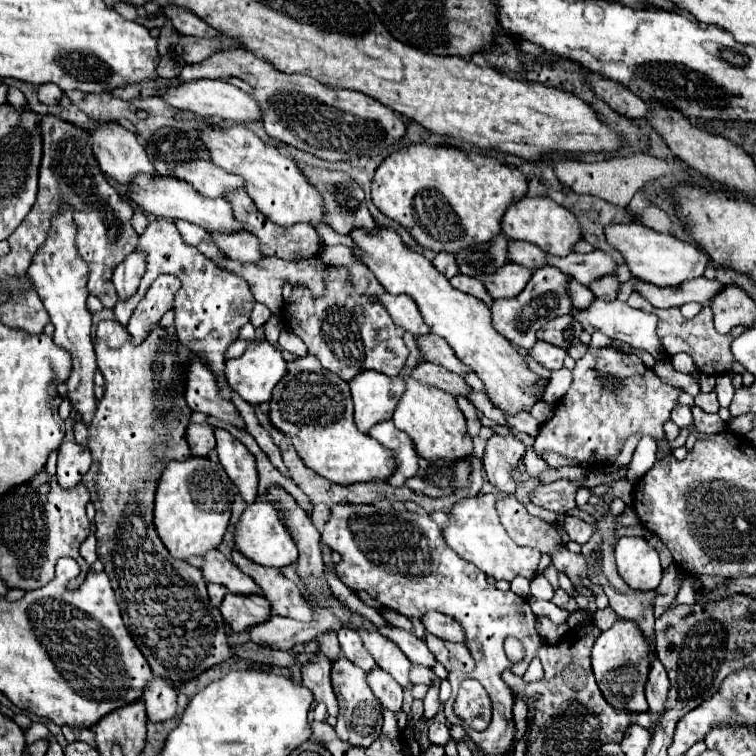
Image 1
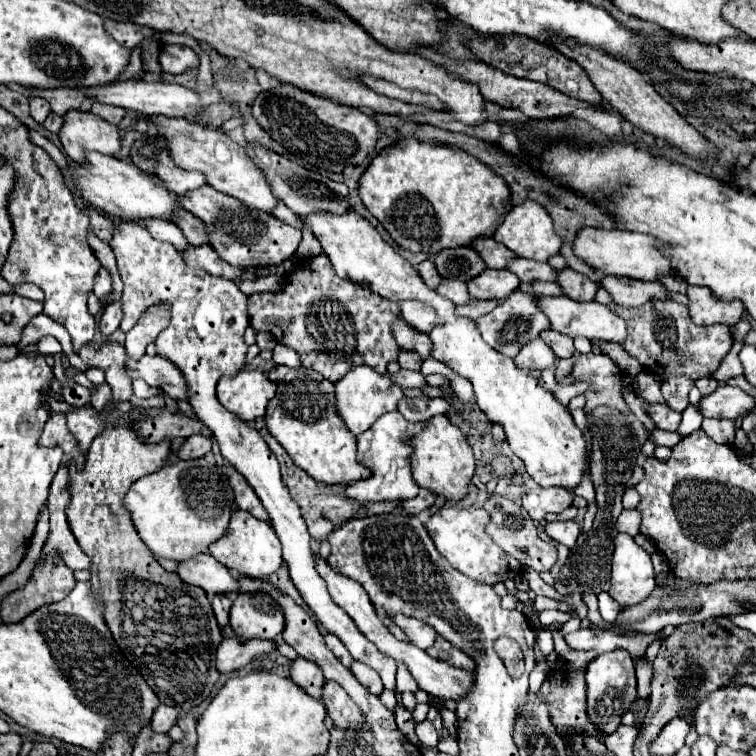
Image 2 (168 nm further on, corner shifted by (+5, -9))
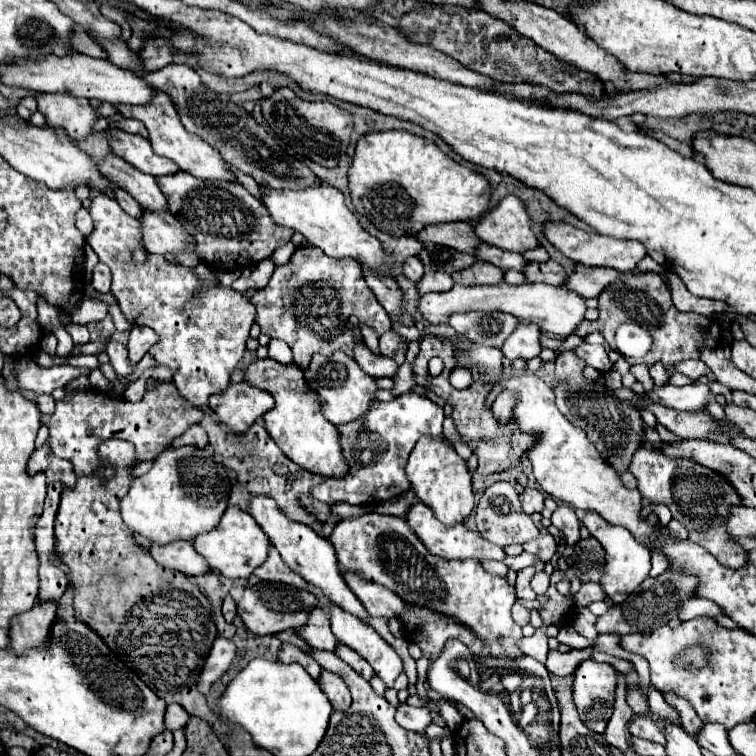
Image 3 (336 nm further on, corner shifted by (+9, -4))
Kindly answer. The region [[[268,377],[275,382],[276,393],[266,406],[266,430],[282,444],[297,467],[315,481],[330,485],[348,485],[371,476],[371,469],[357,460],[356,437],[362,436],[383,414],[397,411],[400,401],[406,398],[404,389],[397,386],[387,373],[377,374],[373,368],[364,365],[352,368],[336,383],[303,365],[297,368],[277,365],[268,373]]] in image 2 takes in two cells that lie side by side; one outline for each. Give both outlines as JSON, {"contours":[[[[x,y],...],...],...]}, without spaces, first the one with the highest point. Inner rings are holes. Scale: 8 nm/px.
{"contours":[[[[277,365],[268,373],[268,377],[275,382],[276,393],[266,406],[266,430],[282,444],[297,467],[302,468],[315,481],[330,485],[348,485],[371,476],[371,469],[357,460],[356,437],[347,429],[343,418],[337,412],[333,382],[303,365],[297,368]]],[[[364,365],[352,368],[344,378],[334,383],[334,387],[337,412],[355,437],[362,436],[383,414],[397,411],[400,401],[406,398],[404,389],[397,386],[387,373],[377,374],[373,368]]]]}

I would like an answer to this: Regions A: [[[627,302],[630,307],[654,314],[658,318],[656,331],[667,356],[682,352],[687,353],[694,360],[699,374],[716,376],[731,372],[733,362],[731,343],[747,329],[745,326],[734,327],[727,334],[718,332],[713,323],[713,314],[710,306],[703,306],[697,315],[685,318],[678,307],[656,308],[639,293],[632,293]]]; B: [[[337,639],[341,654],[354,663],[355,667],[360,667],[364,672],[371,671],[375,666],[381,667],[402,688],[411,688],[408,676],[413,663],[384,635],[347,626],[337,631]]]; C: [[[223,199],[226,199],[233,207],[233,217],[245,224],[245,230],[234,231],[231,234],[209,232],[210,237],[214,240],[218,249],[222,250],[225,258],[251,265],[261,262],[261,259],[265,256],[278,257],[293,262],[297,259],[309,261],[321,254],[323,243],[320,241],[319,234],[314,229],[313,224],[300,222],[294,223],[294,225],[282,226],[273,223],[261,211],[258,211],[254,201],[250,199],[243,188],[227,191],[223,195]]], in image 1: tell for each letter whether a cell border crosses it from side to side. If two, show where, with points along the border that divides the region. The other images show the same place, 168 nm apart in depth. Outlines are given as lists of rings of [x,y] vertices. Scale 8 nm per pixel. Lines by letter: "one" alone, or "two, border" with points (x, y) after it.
A: one
B: two, border (357, 630), (356, 632), (361, 638), (361, 643), (376, 665)
C: two, border (244, 230), (248, 230), (257, 239), (260, 243), (260, 250), (265, 255)

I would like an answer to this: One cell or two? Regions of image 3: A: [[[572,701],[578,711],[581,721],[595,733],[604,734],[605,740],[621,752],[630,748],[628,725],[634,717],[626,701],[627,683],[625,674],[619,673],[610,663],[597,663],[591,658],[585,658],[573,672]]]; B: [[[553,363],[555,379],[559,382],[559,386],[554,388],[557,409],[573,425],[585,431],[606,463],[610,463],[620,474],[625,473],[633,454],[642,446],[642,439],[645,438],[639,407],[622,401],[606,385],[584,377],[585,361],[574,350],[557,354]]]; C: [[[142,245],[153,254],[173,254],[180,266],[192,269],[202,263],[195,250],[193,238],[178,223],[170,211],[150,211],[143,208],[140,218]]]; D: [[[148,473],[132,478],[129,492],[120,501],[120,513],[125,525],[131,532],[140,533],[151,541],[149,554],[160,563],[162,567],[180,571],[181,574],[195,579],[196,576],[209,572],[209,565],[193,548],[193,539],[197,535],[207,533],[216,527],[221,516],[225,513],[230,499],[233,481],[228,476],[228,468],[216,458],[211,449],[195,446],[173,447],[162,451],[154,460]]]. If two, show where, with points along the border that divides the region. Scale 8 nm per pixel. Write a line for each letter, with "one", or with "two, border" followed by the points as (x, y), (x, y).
A: two, border (618, 672), (614, 689), (613, 708), (606, 723), (604, 734)
B: one
C: one
D: two, border (192, 541), (177, 539), (165, 543), (152, 542)

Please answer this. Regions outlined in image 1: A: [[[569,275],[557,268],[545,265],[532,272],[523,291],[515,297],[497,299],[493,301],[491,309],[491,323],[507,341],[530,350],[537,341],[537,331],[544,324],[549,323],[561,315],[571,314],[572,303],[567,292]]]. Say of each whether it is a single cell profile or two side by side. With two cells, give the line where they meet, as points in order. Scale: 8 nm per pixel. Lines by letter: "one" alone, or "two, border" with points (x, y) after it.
A: one

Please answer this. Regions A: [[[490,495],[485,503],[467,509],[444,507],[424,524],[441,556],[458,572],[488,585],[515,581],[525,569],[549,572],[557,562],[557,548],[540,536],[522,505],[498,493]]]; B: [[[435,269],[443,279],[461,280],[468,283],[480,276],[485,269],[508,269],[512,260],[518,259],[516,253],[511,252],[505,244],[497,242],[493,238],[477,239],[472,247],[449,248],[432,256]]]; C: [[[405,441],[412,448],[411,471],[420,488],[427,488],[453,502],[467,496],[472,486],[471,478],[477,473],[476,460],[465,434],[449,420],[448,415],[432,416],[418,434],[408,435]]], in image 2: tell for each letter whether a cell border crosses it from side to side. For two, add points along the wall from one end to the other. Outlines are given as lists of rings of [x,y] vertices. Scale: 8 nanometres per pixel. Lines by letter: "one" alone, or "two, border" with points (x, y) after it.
A: two, border (481, 505), (489, 516), (485, 529), (487, 533), (525, 568)
B: two, border (472, 247), (480, 254), (487, 268)
C: one

